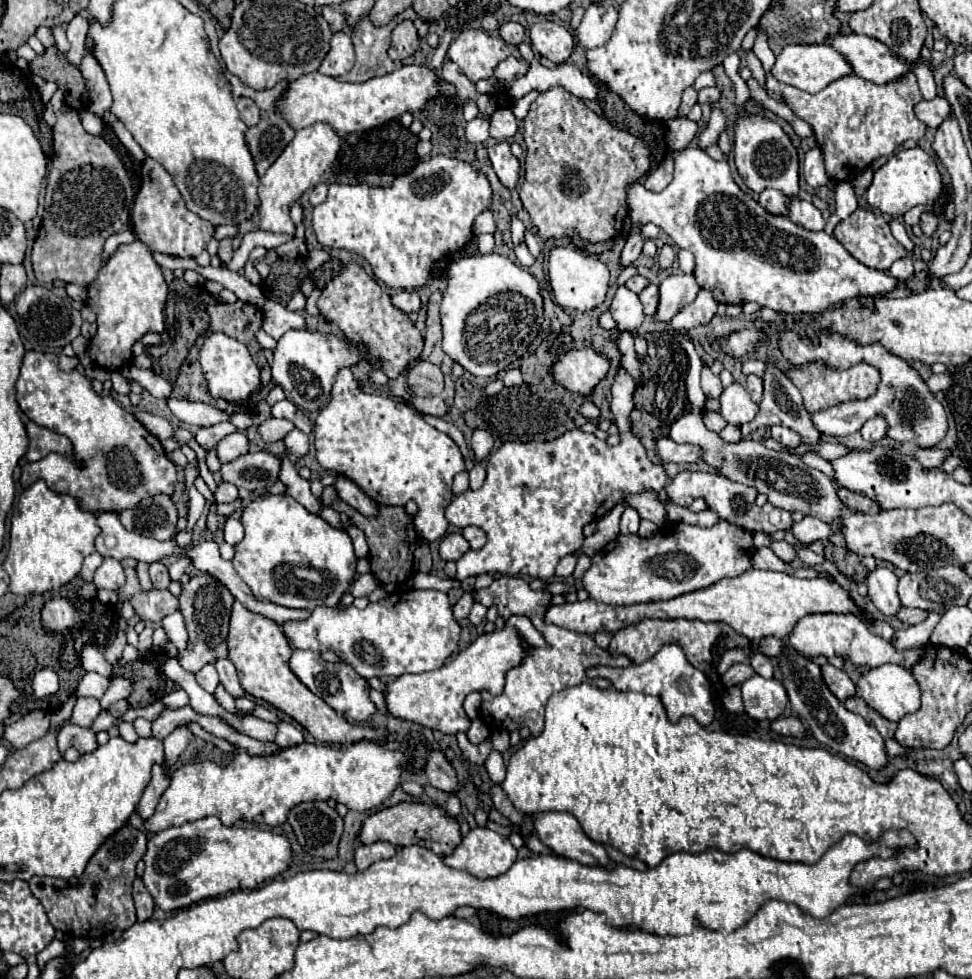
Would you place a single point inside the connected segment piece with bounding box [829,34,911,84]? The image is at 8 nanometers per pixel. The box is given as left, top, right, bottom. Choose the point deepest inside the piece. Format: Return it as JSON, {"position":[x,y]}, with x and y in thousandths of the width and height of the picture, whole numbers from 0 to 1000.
{"position":[895,60]}

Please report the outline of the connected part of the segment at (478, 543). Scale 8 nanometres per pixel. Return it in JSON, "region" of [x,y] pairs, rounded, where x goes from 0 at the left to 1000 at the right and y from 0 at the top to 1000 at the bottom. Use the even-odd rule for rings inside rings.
{"region":[[[480,537],[480,539],[476,539],[476,541],[474,541],[474,545],[478,547],[478,552],[483,554],[483,558],[485,558],[487,562],[497,560],[497,558],[499,558],[499,554],[501,554],[499,543],[497,543],[495,539],[491,539],[491,537]]]}

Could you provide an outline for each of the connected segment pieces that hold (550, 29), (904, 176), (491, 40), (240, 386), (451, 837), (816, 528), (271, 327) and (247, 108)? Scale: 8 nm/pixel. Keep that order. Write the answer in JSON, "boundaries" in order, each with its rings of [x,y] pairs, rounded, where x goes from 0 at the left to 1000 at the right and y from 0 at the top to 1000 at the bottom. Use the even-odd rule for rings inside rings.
{"boundaries":[[[[559,20],[544,29],[546,47],[571,65],[581,63],[590,53],[590,35],[575,22]]],[[[927,151],[919,159],[915,159],[915,163],[906,172],[898,176],[898,184],[894,192],[888,196],[888,202],[892,210],[902,212],[919,223],[925,223],[939,210],[952,210],[956,206],[962,206],[964,200],[968,198],[968,192],[970,186],[962,163],[948,151],[939,151],[939,153]]],[[[497,31],[474,33],[460,53],[485,84],[507,78],[507,69],[524,55],[526,53],[515,39],[503,37]]],[[[217,341],[215,345],[211,345],[211,351],[205,360],[205,370],[207,370],[209,382],[215,390],[215,400],[221,407],[231,407],[236,411],[250,413],[266,396],[266,390],[269,390],[266,376],[260,370],[254,353],[242,345],[236,345],[231,341]]],[[[413,819],[402,825],[394,825],[380,836],[376,836],[369,858],[373,862],[382,862],[388,858],[402,860],[404,864],[437,864],[445,868],[452,874],[464,872],[468,864],[474,860],[474,850],[472,850],[472,836],[462,834],[454,823],[448,821],[435,821],[435,819]]],[[[828,527],[824,533],[816,535],[814,543],[816,547],[824,554],[824,556],[834,556],[838,552],[851,552],[853,545],[861,543],[863,537],[859,535],[849,535],[849,533],[843,533],[843,529],[836,529],[836,527]]],[[[275,306],[271,313],[271,337],[281,343],[283,347],[287,347],[295,337],[312,337],[314,335],[314,327],[306,321],[295,317],[293,313],[289,313],[287,308]]],[[[246,100],[244,110],[246,110],[246,116],[248,116],[248,123],[254,129],[262,129],[266,125],[266,110],[258,100]]]]}

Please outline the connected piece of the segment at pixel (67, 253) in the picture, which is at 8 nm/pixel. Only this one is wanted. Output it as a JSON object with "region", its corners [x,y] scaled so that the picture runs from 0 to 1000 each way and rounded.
{"region":[[[65,108],[59,114],[59,127],[55,129],[55,159],[52,161],[55,161],[55,172],[48,182],[46,221],[44,221],[40,239],[34,247],[34,255],[32,255],[34,276],[40,288],[65,286],[69,290],[92,292],[100,284],[100,278],[106,270],[104,257],[106,257],[108,245],[114,239],[124,237],[124,233],[133,227],[133,219],[135,219],[137,202],[139,202],[137,190],[120,155],[104,139],[90,137],[87,131],[83,129],[81,116],[71,108]]]}

